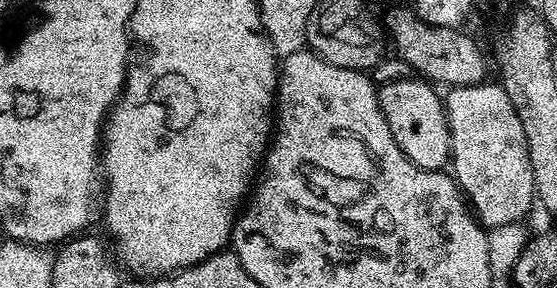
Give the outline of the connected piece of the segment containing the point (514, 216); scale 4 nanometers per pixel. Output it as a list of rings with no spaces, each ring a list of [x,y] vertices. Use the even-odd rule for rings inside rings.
[[[484,83],[482,85],[460,85],[450,90],[451,94],[446,94],[445,108],[447,111],[447,122],[451,128],[451,159],[449,162],[450,172],[453,174],[459,190],[463,192],[463,196],[470,208],[473,210],[478,222],[484,227],[494,227],[496,225],[514,225],[524,220],[523,216],[531,209],[531,201],[536,200],[535,180],[533,179],[533,167],[529,163],[529,151],[527,150],[527,140],[525,139],[525,131],[521,127],[521,119],[517,119],[517,111],[513,107],[513,103],[509,99],[509,95],[503,89],[502,84]]]

